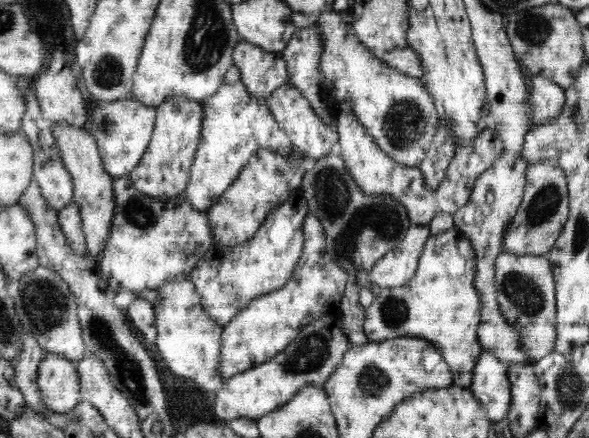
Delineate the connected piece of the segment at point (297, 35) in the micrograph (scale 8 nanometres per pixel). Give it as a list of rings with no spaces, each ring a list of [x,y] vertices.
[[[315,23],[308,29],[295,31],[280,56],[286,61],[286,83],[303,94],[324,123],[334,125],[335,118],[321,94],[322,75],[318,70],[320,51],[320,37]]]

